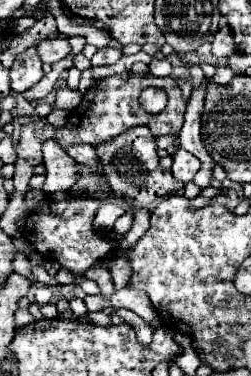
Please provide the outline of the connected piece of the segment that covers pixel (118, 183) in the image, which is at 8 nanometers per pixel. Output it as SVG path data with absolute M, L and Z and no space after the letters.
M137 125L133 129L127 129L125 133L117 135L115 139L95 145L97 157L101 163L105 163L105 175L107 181L113 185L113 193L127 201L129 207L133 207L133 223L130 230L125 234L120 249L125 252L133 248L135 241L149 229L149 207L157 203L163 197L169 197L177 189L181 189L181 181L175 181L169 169L159 167L159 155L155 149L155 137L151 135L147 125Z

